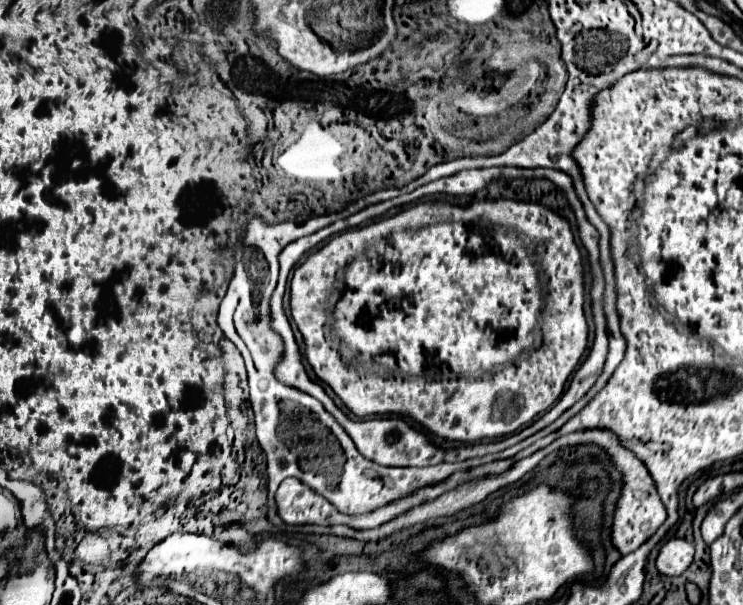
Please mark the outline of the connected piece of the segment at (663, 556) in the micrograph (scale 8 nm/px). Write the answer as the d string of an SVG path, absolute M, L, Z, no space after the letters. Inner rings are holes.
M670 539L668 543L662 545L658 559L656 559L656 569L662 575L676 577L682 575L688 565L692 563L694 557L694 545L684 541L684 539Z

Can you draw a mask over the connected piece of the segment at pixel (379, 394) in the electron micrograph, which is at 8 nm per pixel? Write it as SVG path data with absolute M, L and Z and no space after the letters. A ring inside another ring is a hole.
M496 199L496 201L480 201L472 203L468 207L450 205L446 201L432 201L432 203L418 203L410 209L404 209L396 213L394 217L380 219L378 223L371 223L362 228L354 228L344 231L332 237L324 247L310 253L304 263L300 263L294 269L294 277L290 281L290 315L298 327L298 331L304 337L304 357L312 365L316 377L332 387L332 391L342 399L342 403L356 415L356 417L368 417L368 415L404 415L420 423L428 433L446 439L446 441L458 441L458 443L478 443L478 441L494 441L500 437L508 437L516 431L520 431L524 425L530 425L540 413L546 413L562 395L564 385L568 377L576 371L582 353L588 345L588 323L584 315L584 265L580 249L574 241L574 233L570 227L570 221L558 215L556 211L538 205L538 203L522 203L512 199ZM488 221L494 223L496 233L492 237L478 235L476 225ZM532 243L546 243L542 249L532 249ZM324 309L336 313L334 315L334 335L336 339L326 335L328 315ZM518 319L538 319L538 327L526 327L526 343L518 343ZM538 333L542 333L542 347L532 349L532 341L536 341ZM338 343L346 347L348 355L346 359L338 351Z

